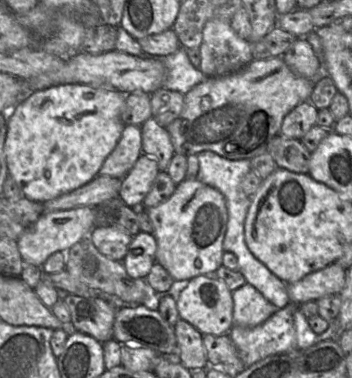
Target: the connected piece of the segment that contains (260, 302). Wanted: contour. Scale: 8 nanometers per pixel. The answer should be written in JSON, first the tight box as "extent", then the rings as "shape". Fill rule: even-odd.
{"extent":[232,283,278,328],"shape":[[[245,283],[232,292],[233,325],[253,328],[264,323],[278,308],[252,285]]]}

